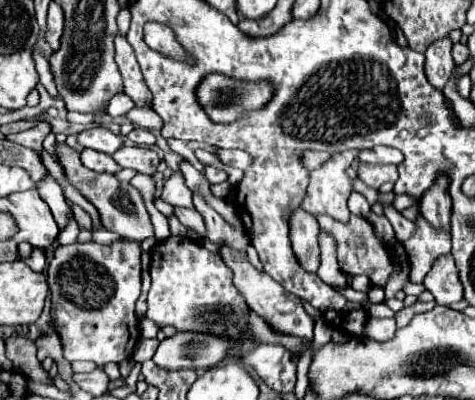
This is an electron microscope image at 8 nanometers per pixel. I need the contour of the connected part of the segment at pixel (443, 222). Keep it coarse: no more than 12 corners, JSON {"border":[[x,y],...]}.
{"border":[[440,177],[420,199],[422,217],[450,231],[448,181]]}

